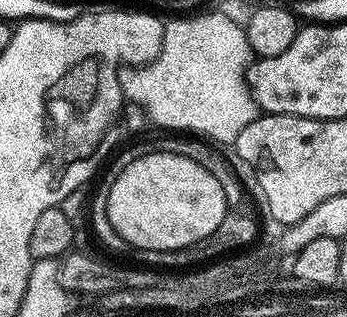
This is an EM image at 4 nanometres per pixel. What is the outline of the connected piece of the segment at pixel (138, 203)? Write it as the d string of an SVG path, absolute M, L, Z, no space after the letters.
M172 153L144 155L143 158L127 160L118 170L119 173L115 175L114 182L110 185L110 194L105 194L104 197L106 217L112 228L125 239L127 246L160 252L183 249L212 235L212 231L219 227L220 221L227 213L227 187L221 186L215 176L184 155Z

